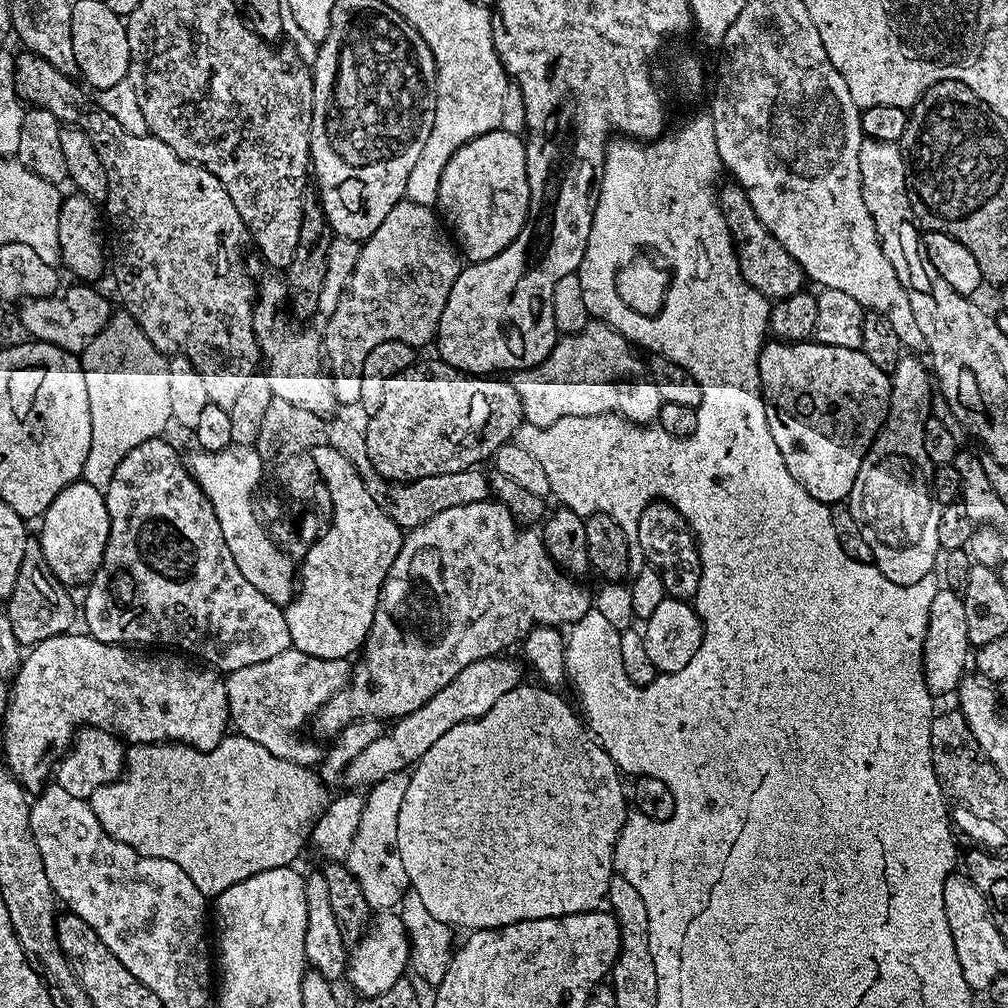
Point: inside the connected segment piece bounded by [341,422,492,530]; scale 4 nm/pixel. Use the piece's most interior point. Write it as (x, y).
(409, 503)

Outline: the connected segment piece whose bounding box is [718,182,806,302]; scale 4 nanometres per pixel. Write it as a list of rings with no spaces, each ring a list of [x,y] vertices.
[[[735,182],[721,187],[718,192],[720,208],[728,223],[728,229],[732,235],[732,242],[736,245],[736,257],[738,266],[744,280],[754,290],[758,290],[769,301],[775,302],[782,298],[790,298],[792,294],[798,294],[806,284],[806,277],[802,269],[786,254],[786,250],[773,238],[762,226],[762,222],[754,214],[750,206],[747,194]]]

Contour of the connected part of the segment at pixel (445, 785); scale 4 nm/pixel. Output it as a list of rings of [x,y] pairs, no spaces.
[[[521,683],[519,688],[510,690],[510,694],[502,694],[502,698],[498,698],[498,702],[494,702],[494,706],[490,706],[490,710],[486,710],[486,714],[482,714],[482,718],[477,720],[467,720],[458,726],[454,726],[454,730],[446,730],[446,734],[442,734],[442,738],[438,738],[438,742],[434,742],[434,746],[430,746],[430,750],[426,750],[426,754],[422,754],[422,758],[417,760],[410,772],[410,786],[406,786],[406,798],[402,798],[402,810],[398,810],[398,854],[402,858],[402,866],[406,866],[406,874],[410,888],[417,892],[422,898],[422,903],[439,922],[444,922],[457,929],[463,930],[479,930],[481,928],[501,928],[502,926],[510,926],[518,922],[526,922],[527,920],[541,920],[542,918],[554,918],[555,916],[573,916],[579,912],[590,912],[599,909],[605,903],[608,895],[608,887],[614,875],[614,865],[612,863],[612,855],[616,849],[616,839],[620,837],[620,831],[624,825],[625,816],[629,815],[630,804],[624,801],[624,784],[622,773],[618,767],[617,761],[610,758],[610,754],[606,754],[606,750],[600,744],[596,743],[591,732],[588,731],[583,719],[578,715],[577,709],[572,708],[559,696],[559,691],[553,690],[551,687],[537,686]]]

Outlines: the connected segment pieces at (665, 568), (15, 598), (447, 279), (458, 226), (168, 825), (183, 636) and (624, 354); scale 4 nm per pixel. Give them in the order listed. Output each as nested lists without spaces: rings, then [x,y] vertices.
[[[654,500],[642,510],[636,527],[636,540],[642,546],[647,567],[653,568],[662,578],[665,593],[674,600],[691,601],[700,581],[700,551],[696,549],[696,537],[677,508],[663,500]]]
[[[28,539],[22,554],[22,566],[18,566],[18,582],[14,582],[14,590],[6,601],[6,615],[14,630],[14,638],[21,646],[43,644],[50,638],[71,633],[75,629],[72,627],[78,624],[78,604],[72,601],[68,592],[71,591],[50,570],[39,539]]]
[[[407,198],[399,200],[394,210],[382,218],[382,226],[378,226],[378,230],[374,230],[374,234],[359,245],[360,253],[357,256],[355,253],[352,273],[338,298],[338,306],[334,306],[334,314],[323,321],[322,356],[332,378],[337,405],[360,404],[360,380],[364,376],[366,354],[370,354],[374,346],[395,340],[421,346],[431,340],[433,343],[437,335],[442,310],[446,310],[446,298],[450,298],[450,290],[458,278],[462,260],[441,217],[432,211],[429,205],[415,204]]]
[[[497,130],[466,142],[442,170],[436,198],[459,251],[468,255],[469,261],[489,260],[502,254],[528,220],[530,186],[524,140],[515,132]]]
[[[228,734],[225,735],[222,742],[218,742],[218,746],[214,746],[209,752],[191,748],[188,744],[138,744],[129,747],[126,752],[126,775],[95,789],[90,799],[90,805],[98,822],[106,830],[106,834],[110,834],[118,842],[130,846],[135,852],[141,852],[143,856],[178,862],[178,866],[182,866],[182,870],[186,870],[186,874],[190,874],[194,886],[198,886],[198,890],[202,890],[205,898],[215,898],[230,886],[234,886],[262,870],[274,870],[295,865],[300,847],[306,844],[306,838],[311,837],[312,828],[318,822],[318,818],[322,818],[322,814],[328,809],[329,799],[328,788],[320,781],[316,770],[302,764],[295,764],[286,758],[278,758],[274,754],[270,754],[270,750],[266,750],[266,746],[258,746],[258,742],[250,742],[250,738],[239,734]]]
[[[164,438],[147,440],[142,446],[134,446],[122,462],[118,462],[118,470],[114,470],[114,478],[110,478],[108,487],[104,492],[104,501],[108,507],[110,518],[110,534],[106,542],[104,557],[100,563],[100,569],[92,577],[87,585],[88,593],[82,600],[82,624],[85,624],[87,635],[96,639],[97,644],[118,644],[121,646],[140,646],[136,644],[152,644],[155,640],[161,640],[169,644],[169,649],[179,650],[181,653],[193,652],[201,661],[207,662],[213,669],[227,674],[234,670],[242,670],[242,666],[254,666],[254,662],[266,662],[266,658],[274,658],[274,654],[282,654],[287,648],[293,647],[288,629],[288,618],[284,616],[284,608],[281,605],[270,602],[262,590],[254,590],[246,578],[242,578],[242,570],[234,562],[230,554],[230,546],[226,546],[226,538],[222,538],[222,526],[218,526],[218,518],[214,514],[214,506],[206,498],[206,494],[196,484],[196,479],[188,471],[185,461],[180,460],[176,448],[167,444]]]
[[[589,322],[578,333],[561,335],[542,363],[515,373],[514,387],[522,402],[524,420],[534,428],[550,428],[559,420],[615,414],[634,424],[651,425],[660,415],[660,385],[644,373],[643,362],[632,351],[630,341],[603,322]]]

